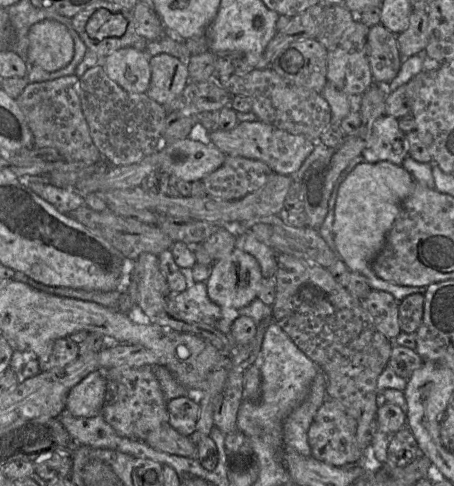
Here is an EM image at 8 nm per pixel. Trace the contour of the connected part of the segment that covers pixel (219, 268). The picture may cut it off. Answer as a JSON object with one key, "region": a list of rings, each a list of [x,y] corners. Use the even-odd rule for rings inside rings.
{"region":[[[235,248],[212,267],[205,284],[210,300],[231,313],[257,298],[262,279],[255,257]]]}

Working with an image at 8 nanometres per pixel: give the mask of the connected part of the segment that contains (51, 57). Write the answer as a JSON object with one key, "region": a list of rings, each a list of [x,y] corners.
{"region":[[[43,20],[28,32],[27,63],[48,72],[66,67],[74,56],[74,41],[67,27],[54,20]]]}

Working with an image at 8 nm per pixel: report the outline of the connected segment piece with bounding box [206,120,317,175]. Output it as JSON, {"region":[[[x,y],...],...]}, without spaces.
{"region":[[[260,120],[238,122],[231,130],[213,129],[207,132],[206,141],[226,155],[260,160],[267,164],[273,173],[282,175],[295,173],[313,151],[315,142],[317,142],[311,141],[302,135],[295,135],[278,129]]]}

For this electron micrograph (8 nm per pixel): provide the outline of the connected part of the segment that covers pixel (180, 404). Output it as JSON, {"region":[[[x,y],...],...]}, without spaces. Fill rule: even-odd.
{"region":[[[180,397],[167,402],[168,424],[185,437],[196,431],[200,408],[197,402],[188,397]]]}

